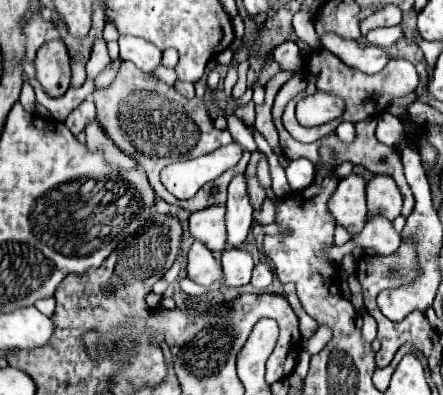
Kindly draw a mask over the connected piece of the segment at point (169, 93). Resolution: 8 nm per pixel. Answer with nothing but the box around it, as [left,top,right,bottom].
[94,75,250,213]

